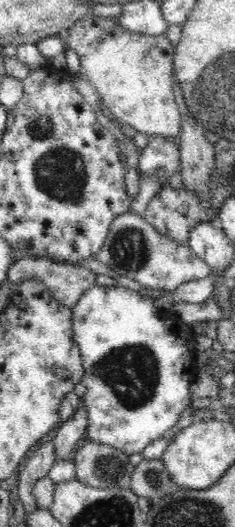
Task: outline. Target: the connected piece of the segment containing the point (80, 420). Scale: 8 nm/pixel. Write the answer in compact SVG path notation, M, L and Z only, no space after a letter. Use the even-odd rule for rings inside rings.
M82 399L82 406L76 410L76 414L58 426L56 436L53 438L57 462L66 461L68 454L72 454L74 449L86 439L88 415Z

